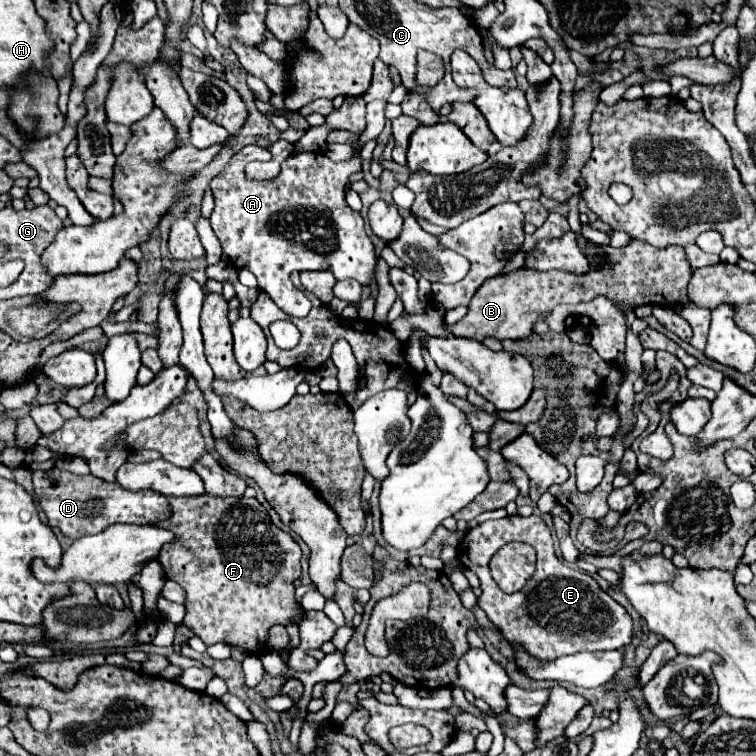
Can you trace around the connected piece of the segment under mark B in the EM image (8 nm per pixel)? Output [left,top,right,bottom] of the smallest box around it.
[452,240,690,342]

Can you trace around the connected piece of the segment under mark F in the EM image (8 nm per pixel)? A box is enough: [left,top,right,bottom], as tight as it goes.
[158,494,304,656]

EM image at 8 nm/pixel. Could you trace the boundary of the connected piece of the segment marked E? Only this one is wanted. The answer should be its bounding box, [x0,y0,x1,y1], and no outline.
[458,514,632,662]

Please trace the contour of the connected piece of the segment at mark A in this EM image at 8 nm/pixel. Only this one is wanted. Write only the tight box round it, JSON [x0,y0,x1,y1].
[210,146,376,316]

